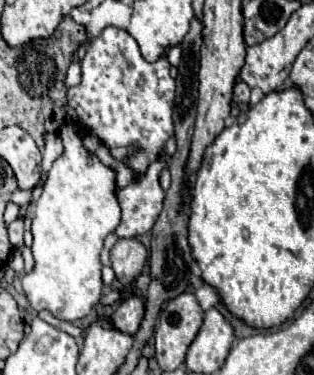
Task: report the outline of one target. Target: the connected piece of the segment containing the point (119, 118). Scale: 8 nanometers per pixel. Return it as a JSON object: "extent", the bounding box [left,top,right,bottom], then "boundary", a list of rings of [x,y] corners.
{"extent":[67,26,175,182],"boundary":[[[107,26],[103,32],[91,40],[87,54],[81,60],[81,84],[67,90],[67,102],[77,112],[77,122],[81,122],[81,130],[93,134],[99,138],[103,146],[109,148],[113,158],[125,162],[133,174],[137,174],[135,182],[143,178],[145,170],[151,162],[155,162],[165,142],[173,136],[173,98],[175,98],[175,80],[169,74],[171,64],[167,62],[167,56],[161,56],[157,62],[147,62],[135,38],[117,26]]]}

